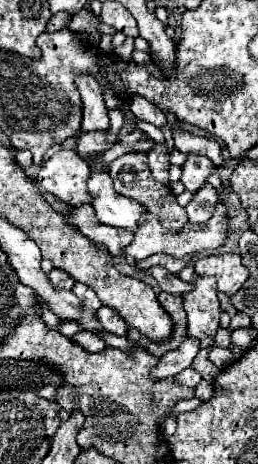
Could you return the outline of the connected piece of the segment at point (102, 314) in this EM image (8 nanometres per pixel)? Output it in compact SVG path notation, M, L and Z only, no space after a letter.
M100 306L100 308L96 310L96 316L98 316L98 322L100 322L100 326L102 326L104 330L114 332L114 334L118 334L118 336L126 336L126 334L128 334L128 326L126 326L126 322L118 316L116 310L110 310L108 306Z

